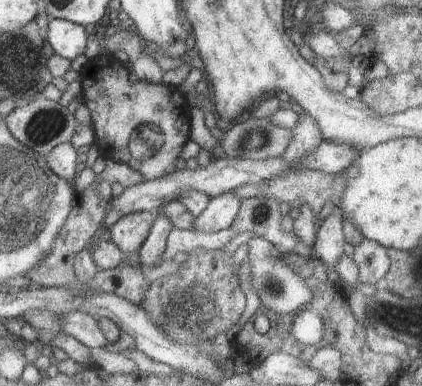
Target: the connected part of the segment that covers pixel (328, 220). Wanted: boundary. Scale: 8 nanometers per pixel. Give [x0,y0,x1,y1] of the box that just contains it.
[312,206,346,267]

